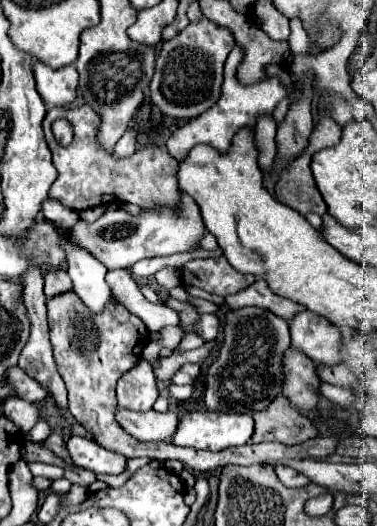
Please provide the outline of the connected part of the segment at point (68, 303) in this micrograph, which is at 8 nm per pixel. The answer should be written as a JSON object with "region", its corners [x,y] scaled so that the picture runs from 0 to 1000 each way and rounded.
{"region":[[[196,553],[159,557],[122,572],[127,584],[127,618],[133,618],[133,648],[143,660],[143,683],[154,694],[154,709],[180,740],[180,781],[191,793],[223,808],[233,823],[281,854],[297,854],[329,869],[387,869],[387,873],[477,873],[499,892],[541,899],[573,888],[594,888],[605,880],[626,884],[668,884],[700,876],[764,876],[764,873],[859,873],[891,857],[902,838],[897,827],[881,831],[838,831],[796,846],[753,846],[753,842],[663,842],[642,850],[610,850],[578,861],[531,857],[509,850],[451,846],[446,838],[403,838],[377,842],[361,838],[345,823],[334,823],[308,800],[308,728],[313,721],[366,694],[377,679],[377,663],[398,652],[398,637],[387,618],[350,599],[324,576],[302,565],[281,576],[271,595],[239,595],[239,587],[218,576],[218,568]]]}

